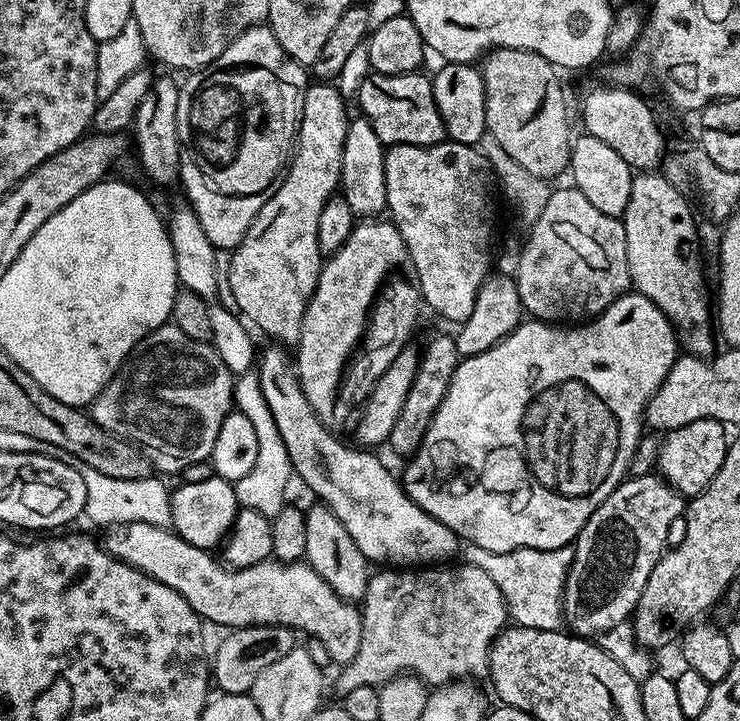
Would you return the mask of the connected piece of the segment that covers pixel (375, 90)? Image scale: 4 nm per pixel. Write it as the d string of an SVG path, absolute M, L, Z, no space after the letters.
M417 70L415 72L407 72L406 74L382 74L381 72L372 72L365 80L362 82L360 89L356 91L354 97L355 103L360 103L360 108L362 111L363 119L370 122L370 126L374 126L374 134L378 134L378 138L383 142L385 146L391 146L394 144L409 144L410 146L430 146L431 144L443 144L446 140L446 133L444 131L444 123L442 122L442 114L438 114L438 106L434 102L434 90L432 89L432 81L426 75L423 76L423 71Z

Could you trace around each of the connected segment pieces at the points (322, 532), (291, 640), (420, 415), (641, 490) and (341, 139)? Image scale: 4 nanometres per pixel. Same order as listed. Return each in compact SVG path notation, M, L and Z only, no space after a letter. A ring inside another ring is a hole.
M313 503L312 509L304 512L306 518L306 550L304 560L322 577L326 586L334 590L343 600L353 602L363 601L370 575L370 562L358 550L354 538L350 538L346 526L338 522L338 514L330 510L325 504Z
M255 624L249 628L233 628L220 640L210 656L210 676L221 693L248 694L254 686L254 678L266 670L266 666L278 662L278 658L290 654L298 647L295 631L281 624Z
M436 336L420 352L420 364L414 374L414 386L410 386L410 394L406 394L406 402L402 402L402 410L398 410L398 422L394 422L394 430L390 430L386 441L398 455L408 458L416 451L420 439L426 434L442 398L446 398L446 390L454 378L454 370L461 361L455 339L449 336Z
M659 475L625 478L590 514L576 535L574 562L564 583L563 623L575 635L599 638L635 613L636 603L670 540L672 523L686 511L685 497Z
M312 82L303 89L296 143L284 181L278 190L274 190L270 200L264 203L262 210L258 210L242 242L231 249L232 261L226 264L226 288L232 291L231 303L238 309L239 315L249 325L257 324L266 335L276 339L273 341L284 346L294 346L300 341L302 318L320 277L322 253L318 246L318 217L322 214L322 206L326 206L330 197L337 195L340 187L342 146L346 142L350 119L344 104L347 104L346 98L341 95L335 83Z

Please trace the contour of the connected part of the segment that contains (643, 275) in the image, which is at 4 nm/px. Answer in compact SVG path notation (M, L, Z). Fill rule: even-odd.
M640 170L632 177L630 202L626 202L622 219L632 288L650 298L650 302L662 310L664 317L676 329L679 347L687 355L711 357L717 351L714 308L708 305L708 288L704 285L704 272L699 262L684 253L684 244L696 236L696 220L692 217L687 198L660 170Z

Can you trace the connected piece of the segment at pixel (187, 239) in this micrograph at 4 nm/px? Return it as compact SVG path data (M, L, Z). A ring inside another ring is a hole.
M183 207L174 209L172 217L167 217L166 220L168 237L174 250L176 279L180 288L198 294L198 298L202 298L209 304L210 330L212 331L210 343L218 350L218 358L222 358L222 362L226 362L233 377L237 377L244 372L253 371L254 363L258 358L258 348L256 352L252 336L248 333L249 325L227 303L225 303L226 305L215 304L220 288L222 292L222 264L216 261L218 250L212 245L210 238L206 238L206 230L202 230L202 222L198 222L196 213L192 211L191 207Z

